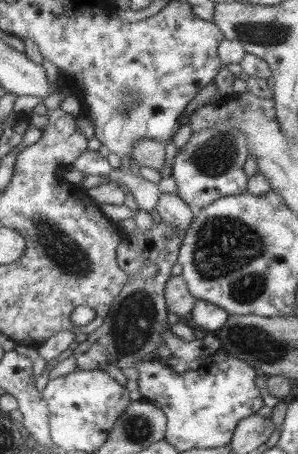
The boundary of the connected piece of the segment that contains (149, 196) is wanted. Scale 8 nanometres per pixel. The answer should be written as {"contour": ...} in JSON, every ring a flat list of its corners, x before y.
{"contour":[[112,168,108,173,108,178,109,182,115,182,131,193,138,204,138,209,147,211,147,213,156,209,160,195,157,184,145,180,137,172,124,172,118,168]]}

